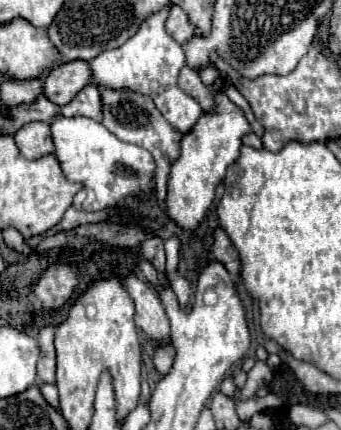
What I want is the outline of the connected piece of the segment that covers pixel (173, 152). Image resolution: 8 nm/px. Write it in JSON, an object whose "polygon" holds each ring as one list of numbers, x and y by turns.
{"polygon":[[101,89,101,99,103,99,103,125,117,135,119,139,139,145,143,149,147,149,153,159,155,159,155,195,159,201,159,207,163,209,163,213,167,215,167,205,165,205,165,195,167,195,167,179,169,179,169,169,171,165,177,161,179,157,179,145,183,135,179,135,177,131,173,131,173,127,167,123,167,119,163,119,161,111,155,107,153,99,147,95,139,95,135,91,115,91,115,89]]}

